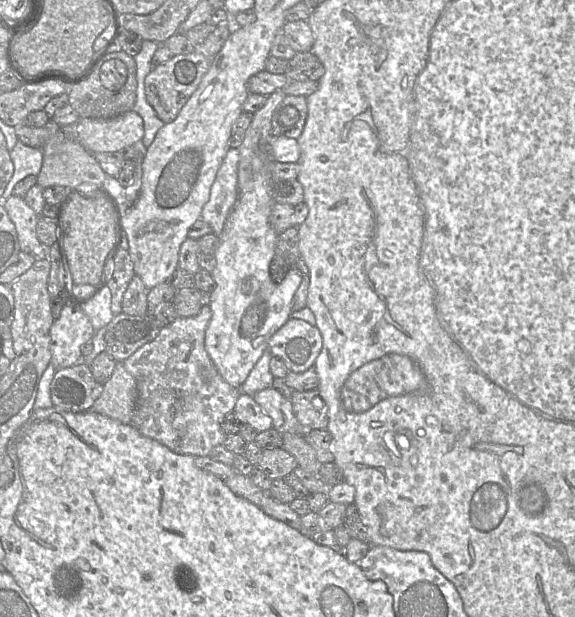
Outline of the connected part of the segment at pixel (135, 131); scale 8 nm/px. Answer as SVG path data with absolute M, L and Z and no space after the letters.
M133 110L110 119L80 118L74 125L74 139L91 153L121 151L132 144L139 144L143 136L143 120Z

